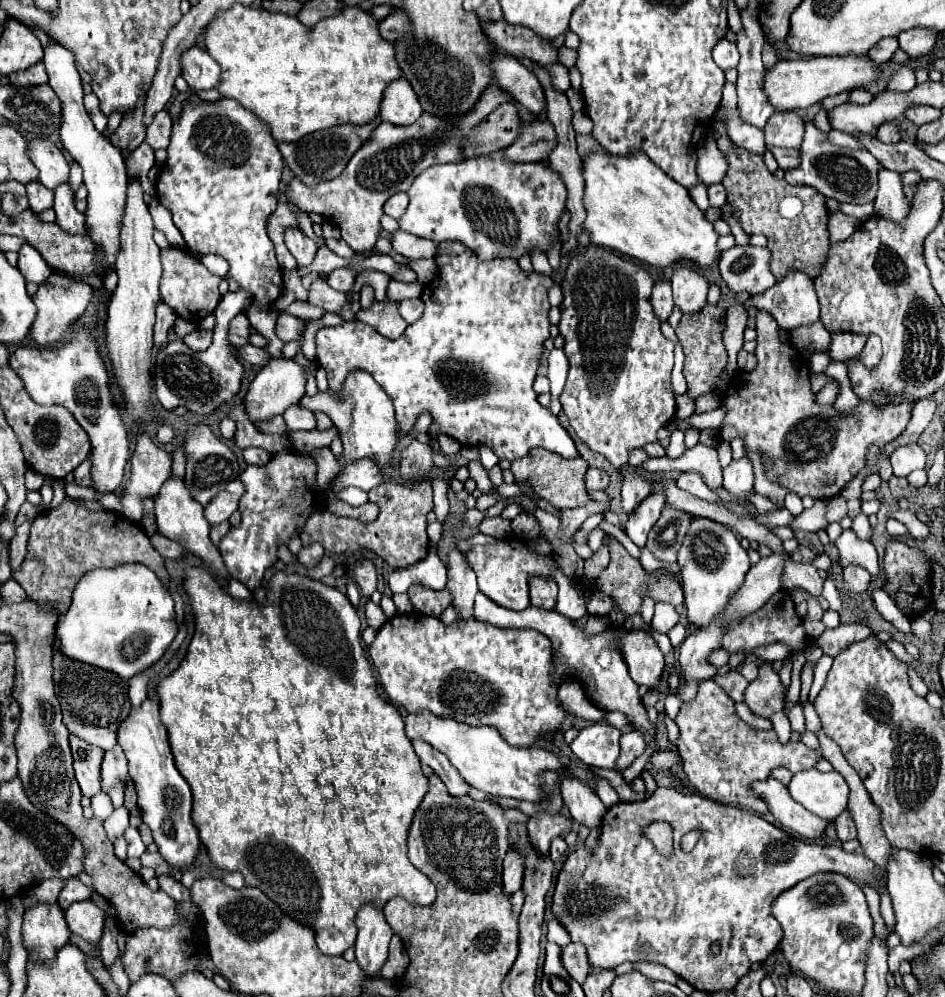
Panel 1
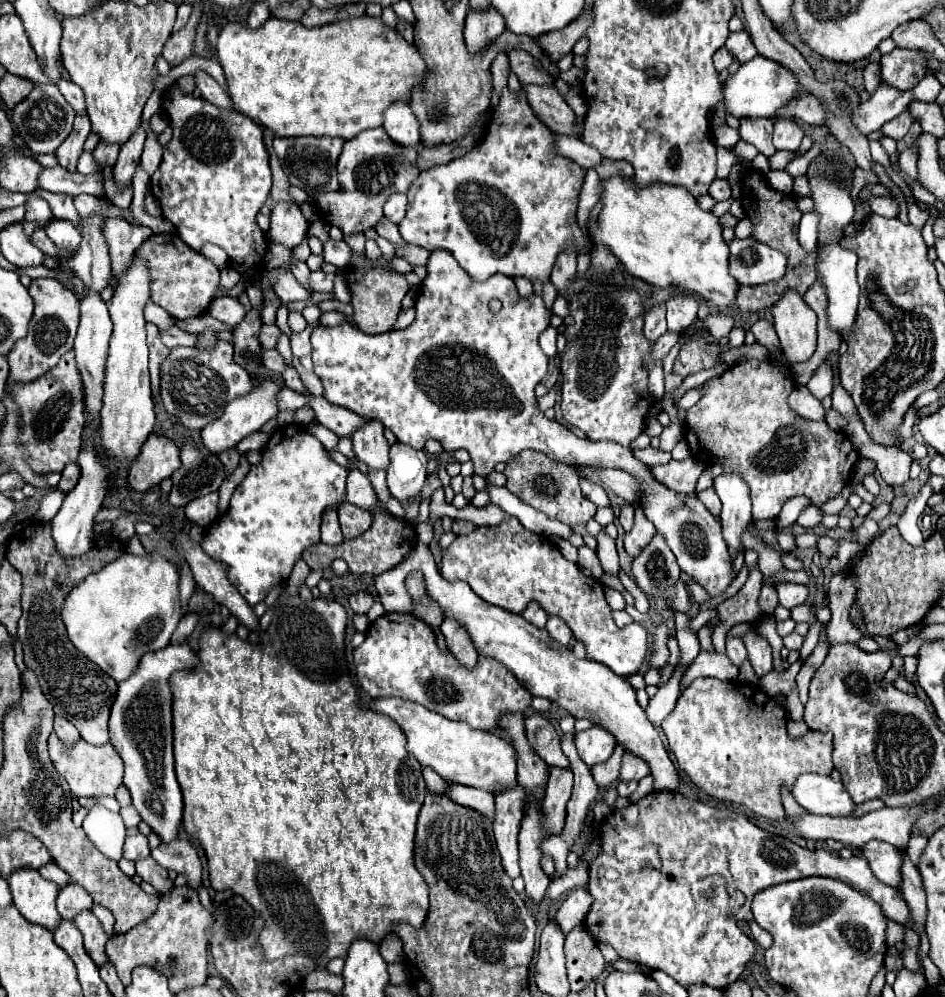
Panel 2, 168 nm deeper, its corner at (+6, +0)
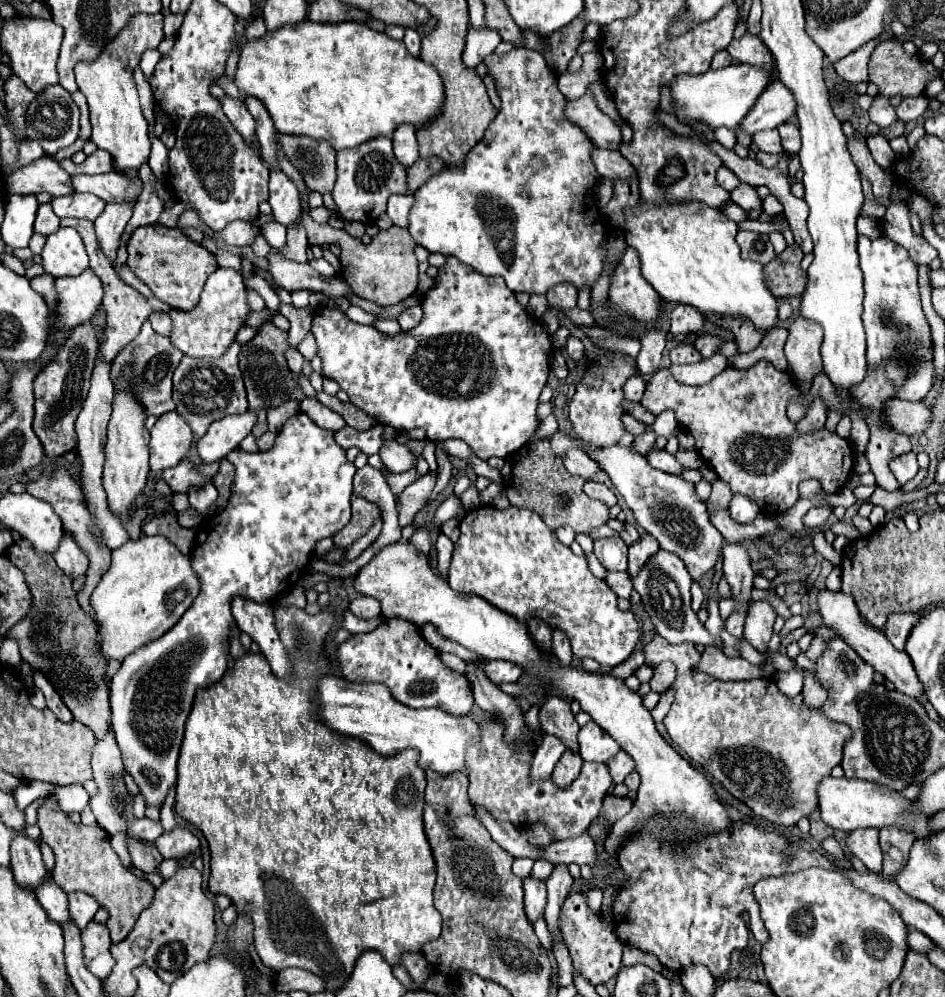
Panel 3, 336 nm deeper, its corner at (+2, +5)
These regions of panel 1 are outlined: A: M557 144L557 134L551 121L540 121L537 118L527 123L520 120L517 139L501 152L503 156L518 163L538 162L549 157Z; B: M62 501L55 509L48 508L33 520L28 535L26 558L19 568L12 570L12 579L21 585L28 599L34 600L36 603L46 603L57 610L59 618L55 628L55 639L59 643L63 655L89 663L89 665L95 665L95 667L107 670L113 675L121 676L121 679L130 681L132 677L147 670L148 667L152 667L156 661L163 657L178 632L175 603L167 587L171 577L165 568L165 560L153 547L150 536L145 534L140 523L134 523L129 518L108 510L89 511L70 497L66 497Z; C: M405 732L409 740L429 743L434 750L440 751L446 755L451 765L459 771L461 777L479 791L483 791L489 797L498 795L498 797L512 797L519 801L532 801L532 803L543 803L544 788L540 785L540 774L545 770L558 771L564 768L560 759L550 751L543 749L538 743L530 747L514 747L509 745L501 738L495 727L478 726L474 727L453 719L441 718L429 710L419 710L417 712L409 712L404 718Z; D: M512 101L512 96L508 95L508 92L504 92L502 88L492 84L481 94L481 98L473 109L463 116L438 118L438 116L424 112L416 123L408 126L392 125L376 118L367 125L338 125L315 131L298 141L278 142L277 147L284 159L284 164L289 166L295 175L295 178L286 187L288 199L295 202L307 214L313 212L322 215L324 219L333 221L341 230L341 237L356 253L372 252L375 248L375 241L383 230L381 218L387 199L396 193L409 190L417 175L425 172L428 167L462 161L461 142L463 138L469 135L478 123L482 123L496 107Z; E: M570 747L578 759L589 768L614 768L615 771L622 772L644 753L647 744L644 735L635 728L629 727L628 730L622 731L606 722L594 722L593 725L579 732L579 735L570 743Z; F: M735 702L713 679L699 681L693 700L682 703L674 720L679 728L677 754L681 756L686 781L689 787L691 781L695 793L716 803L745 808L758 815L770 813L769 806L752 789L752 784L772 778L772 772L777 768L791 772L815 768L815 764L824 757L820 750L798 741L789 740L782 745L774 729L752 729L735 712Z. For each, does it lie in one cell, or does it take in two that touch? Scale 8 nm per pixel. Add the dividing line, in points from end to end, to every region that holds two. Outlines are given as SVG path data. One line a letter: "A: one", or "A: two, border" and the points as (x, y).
A: one
B: two, border (166, 586), (148, 566), (140, 562), (93, 568), (74, 585), (68, 607), (59, 617)
C: one
D: two, border (380, 120), (336, 177), (324, 180), (313, 186), (309, 186), (295, 178)
E: two, border (623, 731), (619, 738), (619, 753), (614, 762), (614, 767)
F: one

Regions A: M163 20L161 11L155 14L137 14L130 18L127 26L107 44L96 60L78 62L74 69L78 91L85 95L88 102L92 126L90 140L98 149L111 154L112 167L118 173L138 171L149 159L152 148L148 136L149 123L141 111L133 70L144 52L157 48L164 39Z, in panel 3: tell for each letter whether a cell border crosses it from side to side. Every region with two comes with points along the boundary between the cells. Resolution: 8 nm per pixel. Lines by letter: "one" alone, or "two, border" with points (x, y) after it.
A: one

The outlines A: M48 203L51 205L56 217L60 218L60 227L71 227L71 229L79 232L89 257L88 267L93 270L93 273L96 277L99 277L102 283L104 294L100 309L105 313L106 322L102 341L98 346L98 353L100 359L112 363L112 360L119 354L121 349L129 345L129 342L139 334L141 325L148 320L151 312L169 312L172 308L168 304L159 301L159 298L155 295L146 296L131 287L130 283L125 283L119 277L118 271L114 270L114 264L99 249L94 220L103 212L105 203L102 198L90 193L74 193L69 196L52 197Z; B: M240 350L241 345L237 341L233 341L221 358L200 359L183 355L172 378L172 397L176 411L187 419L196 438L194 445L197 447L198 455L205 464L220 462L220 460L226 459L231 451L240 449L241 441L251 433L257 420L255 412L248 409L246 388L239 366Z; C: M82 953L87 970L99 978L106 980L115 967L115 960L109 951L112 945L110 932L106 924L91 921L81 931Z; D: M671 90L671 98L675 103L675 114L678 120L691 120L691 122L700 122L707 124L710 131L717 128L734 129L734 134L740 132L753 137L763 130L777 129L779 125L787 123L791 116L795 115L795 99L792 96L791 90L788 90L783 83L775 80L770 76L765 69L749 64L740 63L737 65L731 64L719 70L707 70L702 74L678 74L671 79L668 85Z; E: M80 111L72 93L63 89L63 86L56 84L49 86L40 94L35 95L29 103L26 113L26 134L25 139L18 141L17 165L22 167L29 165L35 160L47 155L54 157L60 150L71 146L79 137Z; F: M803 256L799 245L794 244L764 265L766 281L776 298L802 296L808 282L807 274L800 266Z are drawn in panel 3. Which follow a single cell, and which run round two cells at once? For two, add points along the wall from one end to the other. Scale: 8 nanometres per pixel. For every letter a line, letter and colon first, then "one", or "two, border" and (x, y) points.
A: two, border (60, 219), (70, 216), (93, 221)
B: two, border (247, 408), (242, 413), (234, 413), (216, 419), (206, 429), (204, 434), (196, 438)
C: one
D: two, border (773, 78), (758, 95), (750, 110), (734, 129)
E: two, border (26, 137), (34, 139), (44, 154)
F: one

